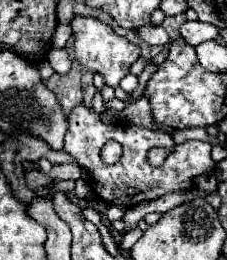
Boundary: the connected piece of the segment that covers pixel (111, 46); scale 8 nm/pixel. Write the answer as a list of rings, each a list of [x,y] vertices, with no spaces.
[[[76,17],[70,23],[74,31],[74,51],[78,61],[88,67],[92,73],[100,73],[104,77],[104,83],[110,87],[116,87],[124,75],[130,73],[130,65],[140,57],[140,47],[132,45],[128,39],[116,35],[108,25],[92,19],[92,17]]]

